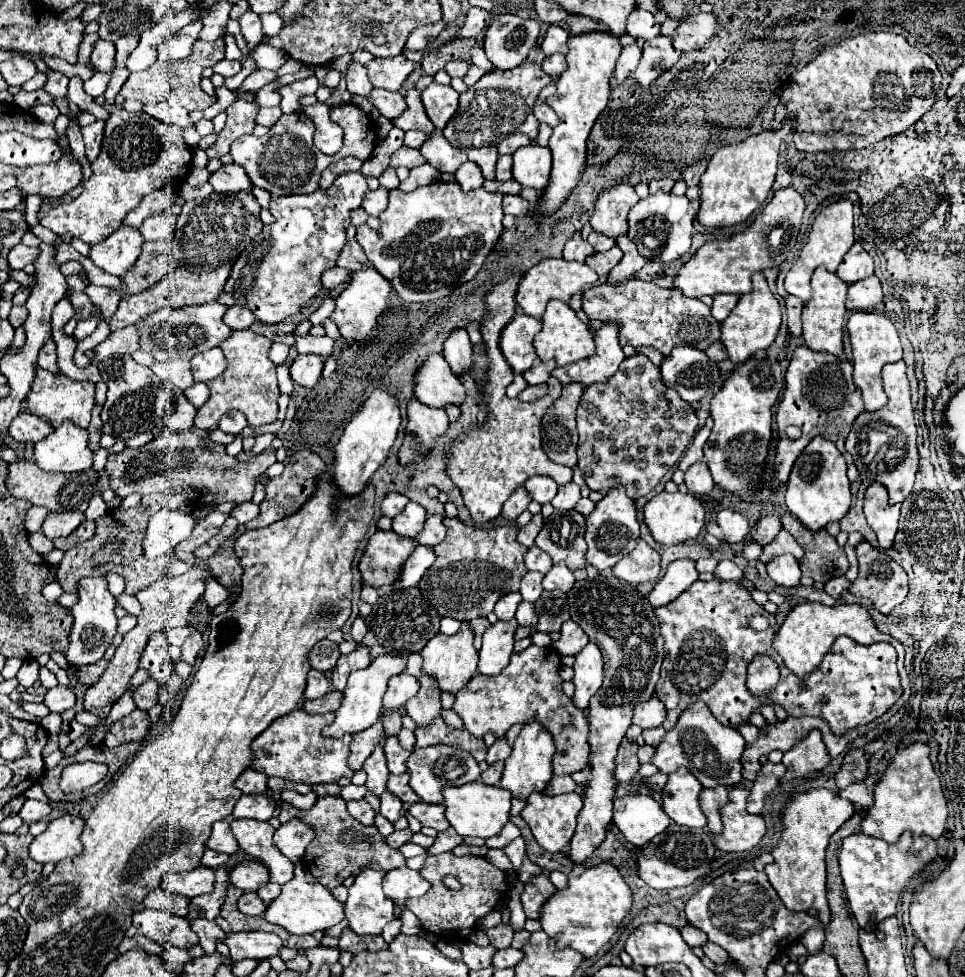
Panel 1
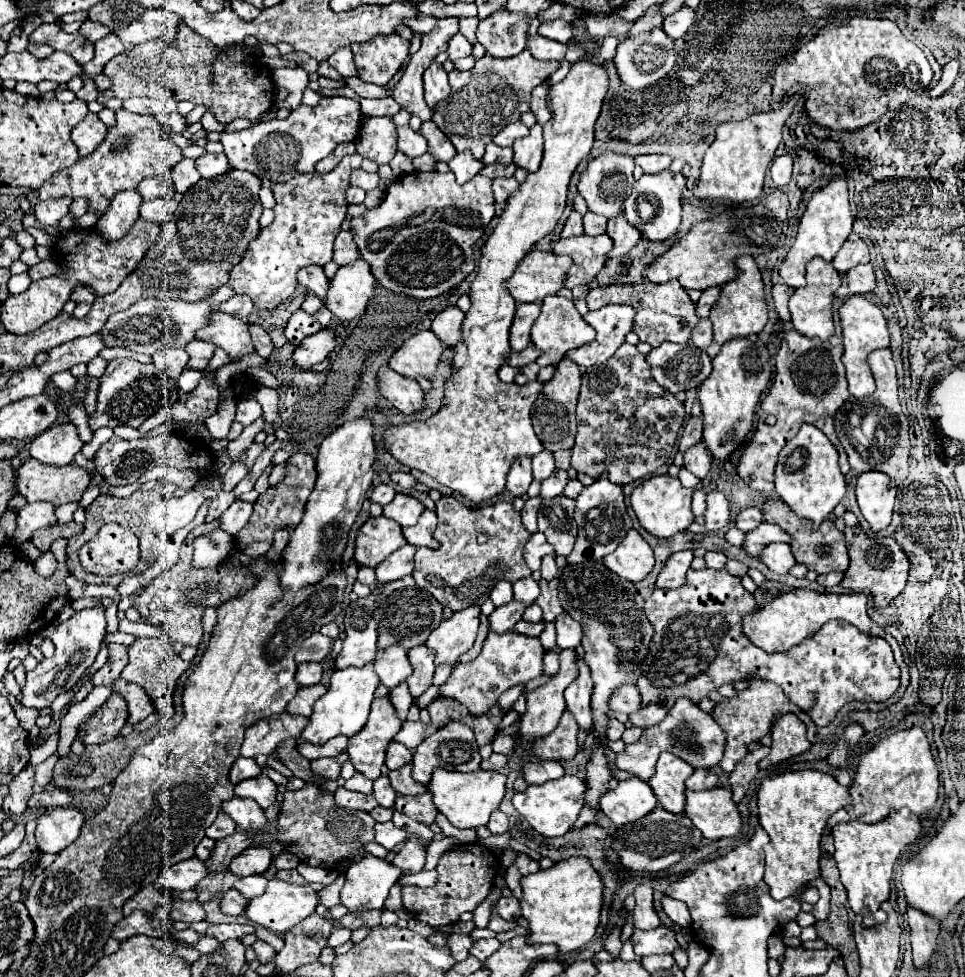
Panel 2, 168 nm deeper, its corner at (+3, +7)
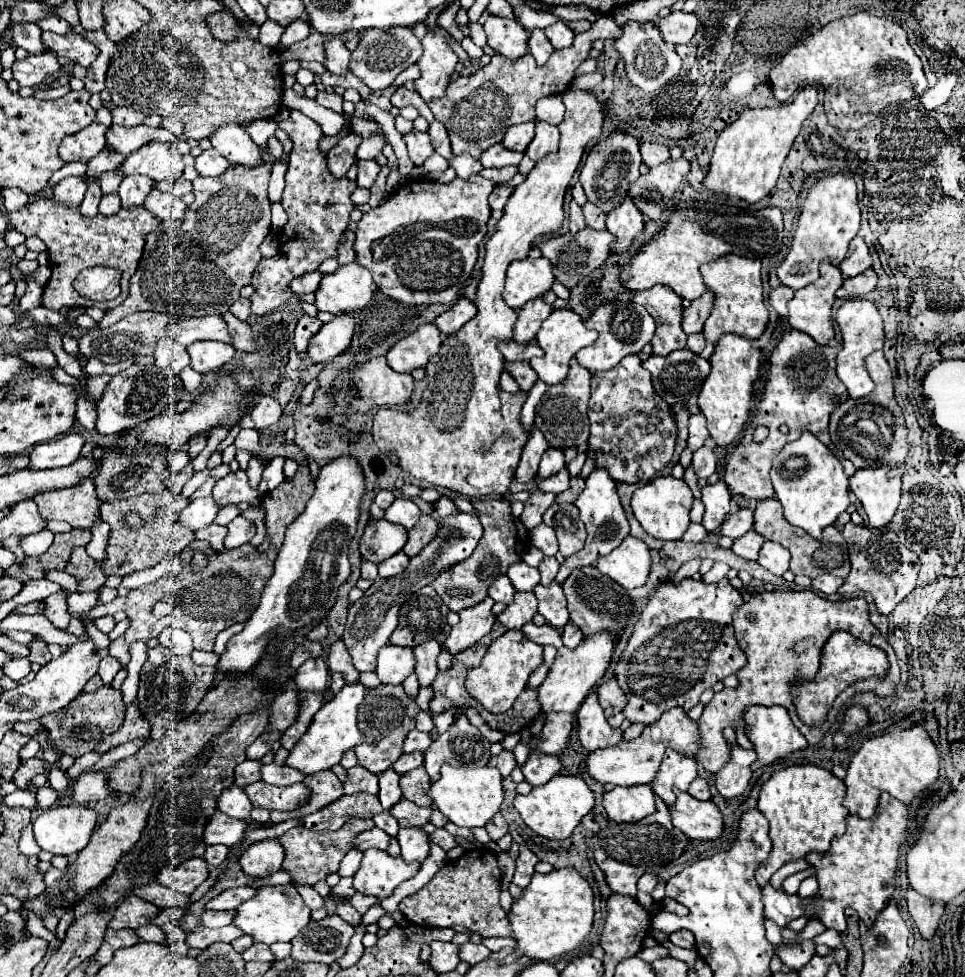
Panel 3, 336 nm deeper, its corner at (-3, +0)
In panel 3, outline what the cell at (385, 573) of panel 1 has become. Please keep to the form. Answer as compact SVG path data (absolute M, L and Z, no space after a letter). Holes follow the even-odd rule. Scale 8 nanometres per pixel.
M370 519L360 539L360 553L372 563L382 563L390 555L396 555L406 545L406 529L388 523L386 519Z

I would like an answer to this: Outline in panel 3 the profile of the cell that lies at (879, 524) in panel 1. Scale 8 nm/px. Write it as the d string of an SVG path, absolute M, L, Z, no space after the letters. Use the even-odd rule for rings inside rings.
M888 467L858 469L850 477L850 489L862 501L870 527L884 527L900 503L900 477L888 477Z

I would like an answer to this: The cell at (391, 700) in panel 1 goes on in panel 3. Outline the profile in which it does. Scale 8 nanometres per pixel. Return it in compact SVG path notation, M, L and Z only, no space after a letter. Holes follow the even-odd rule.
M386 645L378 651L378 663L376 663L376 675L382 683L398 685L404 683L404 679L414 671L414 653L410 647L398 647L398 645Z

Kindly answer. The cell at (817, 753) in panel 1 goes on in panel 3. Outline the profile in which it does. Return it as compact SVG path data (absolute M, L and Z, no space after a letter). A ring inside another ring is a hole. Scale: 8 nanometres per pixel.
M762 705L746 707L744 709L744 727L748 733L748 741L754 745L754 751L758 755L758 759L750 765L752 771L756 771L764 765L770 765L776 759L780 759L788 753L794 753L798 749L804 749L808 745L804 735L794 727L788 711L784 707L778 707L778 705L774 705L774 707L762 707Z

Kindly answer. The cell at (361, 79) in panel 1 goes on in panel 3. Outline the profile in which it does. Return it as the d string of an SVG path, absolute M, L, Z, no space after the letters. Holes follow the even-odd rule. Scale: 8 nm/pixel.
M330 37L324 41L324 65L326 69L330 69L330 73L344 73L348 71L348 63L350 63L350 51L344 47L340 37Z

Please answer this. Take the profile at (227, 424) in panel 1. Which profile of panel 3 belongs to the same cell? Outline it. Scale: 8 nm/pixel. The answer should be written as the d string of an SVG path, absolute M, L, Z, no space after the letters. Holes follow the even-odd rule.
M260 397L258 405L250 413L250 417L252 417L252 421L256 423L258 429L274 425L282 417L282 405L272 397Z

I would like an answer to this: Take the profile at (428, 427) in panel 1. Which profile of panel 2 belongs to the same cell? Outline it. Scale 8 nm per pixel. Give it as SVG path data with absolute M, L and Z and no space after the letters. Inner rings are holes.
M380 368L378 388L388 402L394 404L402 414L414 416L426 408L426 392L416 380L402 378L390 368Z

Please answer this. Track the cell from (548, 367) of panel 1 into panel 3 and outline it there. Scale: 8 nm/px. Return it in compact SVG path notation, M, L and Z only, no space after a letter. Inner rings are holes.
M514 339L512 341L502 341L500 345L500 353L504 355L506 361L530 361L532 357L540 357L544 355L544 351L540 349L540 345L536 343L516 343Z

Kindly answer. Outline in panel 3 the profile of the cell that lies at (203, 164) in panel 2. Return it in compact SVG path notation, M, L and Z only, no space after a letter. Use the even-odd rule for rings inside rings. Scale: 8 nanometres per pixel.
M206 149L196 157L196 171L204 177L218 177L228 167L230 167L230 163L214 149Z

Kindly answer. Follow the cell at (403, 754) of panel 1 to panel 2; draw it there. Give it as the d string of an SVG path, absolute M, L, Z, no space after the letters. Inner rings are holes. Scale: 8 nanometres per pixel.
M392 740L386 750L386 768L396 770L396 768L402 768L404 764L408 764L410 760L412 760L412 750L408 750L404 744Z

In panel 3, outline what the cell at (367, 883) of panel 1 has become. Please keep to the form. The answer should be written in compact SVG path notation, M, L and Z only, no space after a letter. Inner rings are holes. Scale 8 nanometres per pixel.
M382 849L364 851L360 869L354 875L354 889L364 895L386 899L402 881L414 877L422 863L406 863L402 857L392 857Z

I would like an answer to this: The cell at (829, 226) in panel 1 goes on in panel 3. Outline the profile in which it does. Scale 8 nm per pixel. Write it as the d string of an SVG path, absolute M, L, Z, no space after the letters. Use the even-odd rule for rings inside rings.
M836 173L818 179L810 189L798 217L798 227L794 229L792 245L786 259L776 269L782 285L798 291L808 283L816 281L818 263L830 259L834 265L840 265L848 251L848 243L856 237L860 229L860 207L856 199L856 181L848 175Z

